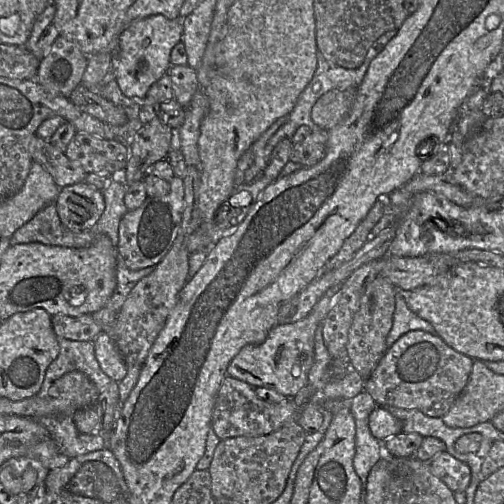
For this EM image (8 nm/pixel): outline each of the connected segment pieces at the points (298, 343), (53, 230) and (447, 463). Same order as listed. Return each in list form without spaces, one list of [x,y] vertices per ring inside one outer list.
[[[341,285],[332,286],[306,318],[290,324],[276,325],[261,344],[244,346],[231,360],[227,375],[254,388],[269,388],[288,398],[295,397],[308,384],[308,374],[314,363],[315,332],[336,304]]]
[[[55,203],[40,210],[31,220],[17,229],[11,245],[40,242],[46,245],[76,248],[73,232],[67,230],[57,214]]]
[[[447,451],[435,456],[430,462],[431,472],[441,479],[452,492],[465,492],[471,481],[471,469]]]

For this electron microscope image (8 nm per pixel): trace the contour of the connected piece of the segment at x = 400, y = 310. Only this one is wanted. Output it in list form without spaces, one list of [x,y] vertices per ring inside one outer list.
[[[396,290],[396,303],[393,316],[393,325],[386,338],[388,348],[403,334],[411,330],[423,330],[436,334],[433,325],[415,314],[407,305],[406,293]]]

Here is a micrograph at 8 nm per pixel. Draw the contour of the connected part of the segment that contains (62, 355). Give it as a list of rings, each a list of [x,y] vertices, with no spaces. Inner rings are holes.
[[[58,338],[59,354],[47,367],[38,396],[44,396],[51,385],[67,372],[78,370],[85,373],[101,392],[113,381],[101,369],[94,351],[93,341],[75,341]]]

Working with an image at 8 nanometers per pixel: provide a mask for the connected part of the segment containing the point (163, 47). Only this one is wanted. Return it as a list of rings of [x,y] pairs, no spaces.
[[[152,15],[129,24],[119,37],[119,46],[112,55],[112,76],[116,79],[123,94],[129,98],[143,100],[150,87],[170,68],[170,54],[173,47],[182,42],[183,23],[181,17],[168,19],[164,15]]]

